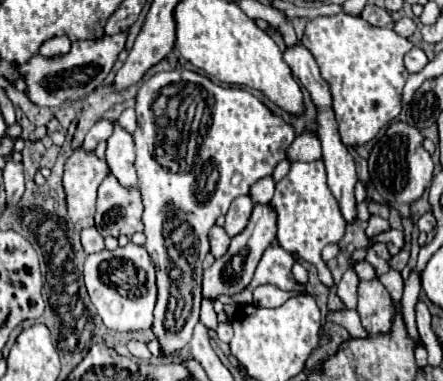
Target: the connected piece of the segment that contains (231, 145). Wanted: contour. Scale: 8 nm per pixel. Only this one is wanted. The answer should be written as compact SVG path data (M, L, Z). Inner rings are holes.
M171 70L153 74L139 88L135 110L137 110L137 130L133 132L137 148L135 168L145 206L143 212L147 236L145 248L157 268L159 288L153 332L163 348L163 354L173 354L189 344L193 328L199 322L203 272L201 262L209 252L207 234L211 226L221 214L227 214L229 204L237 196L249 194L251 186L257 180L271 176L275 166L287 158L287 148L295 140L295 128L281 116L273 114L251 92L233 86L219 86L191 70ZM173 216L179 216L197 234L197 258L191 264L193 268L189 290L191 302L169 302L173 282L169 278L169 256L167 242L163 236L163 224Z

